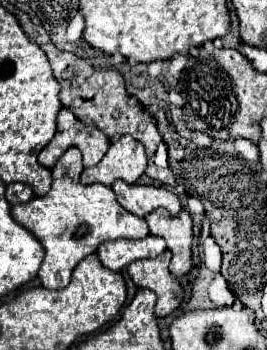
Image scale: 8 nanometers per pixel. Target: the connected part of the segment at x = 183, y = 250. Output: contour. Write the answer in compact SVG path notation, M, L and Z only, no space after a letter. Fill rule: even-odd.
M155 209L145 217L149 231L167 241L167 249L173 253L169 271L175 277L183 277L191 271L191 241L193 241L193 219L187 211L169 215L165 209Z

